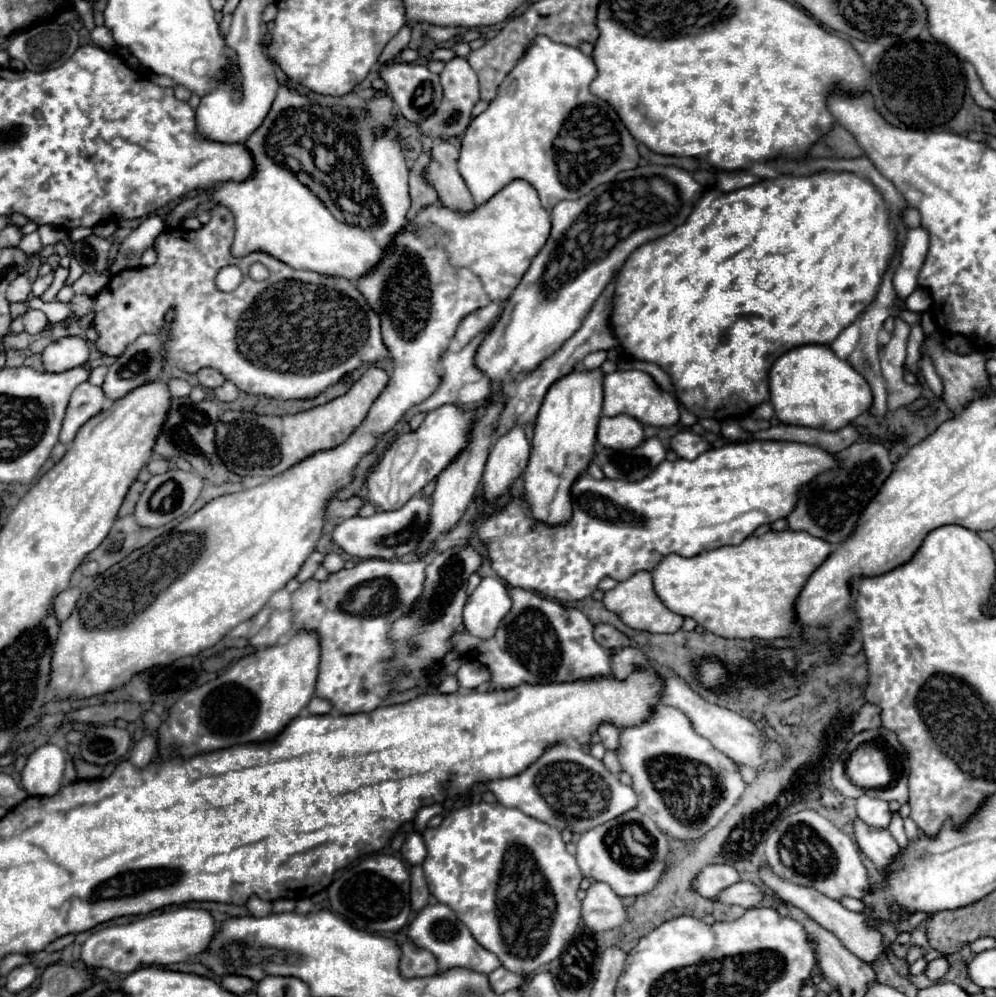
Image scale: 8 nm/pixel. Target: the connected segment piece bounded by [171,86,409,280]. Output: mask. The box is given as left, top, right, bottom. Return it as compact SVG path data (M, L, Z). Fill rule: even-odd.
M281 86L265 122L243 142L255 162L253 176L243 182L223 182L213 190L201 192L195 198L181 200L173 208L173 222L181 222L197 204L213 200L229 208L235 216L235 242L231 254L241 258L249 252L269 252L269 256L297 270L313 270L327 276L357 280L381 262L385 248L395 232L407 224L409 192L407 164L399 142L399 132L393 126L399 118L395 102L389 94L373 98L357 116L339 116L337 110L321 106L287 86ZM295 166L295 174L287 168Z

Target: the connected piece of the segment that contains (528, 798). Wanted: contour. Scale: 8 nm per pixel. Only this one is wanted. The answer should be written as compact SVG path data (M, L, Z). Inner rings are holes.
M557 742L521 774L489 780L485 786L503 806L519 808L541 822L571 832L585 832L637 806L637 794L633 788L623 786L615 774L605 770L601 760L583 752L575 742Z

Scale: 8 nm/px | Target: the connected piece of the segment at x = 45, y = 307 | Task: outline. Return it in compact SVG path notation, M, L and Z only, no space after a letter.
M33 298L33 300L27 300L27 304L29 304L29 308L39 308L39 310L43 310L43 312L47 314L49 322L53 322L53 324L63 322L63 320L75 316L75 314L73 314L73 308L71 308L69 304L63 304L63 302L47 302L47 304L45 304L45 302L41 302L39 298Z

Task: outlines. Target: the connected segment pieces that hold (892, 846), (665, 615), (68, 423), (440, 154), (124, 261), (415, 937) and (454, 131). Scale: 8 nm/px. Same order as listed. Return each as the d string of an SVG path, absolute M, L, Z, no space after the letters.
M855 818L853 834L861 852L877 866L879 872L885 872L901 850L887 828L869 828L869 824L865 824L861 818Z
M637 572L631 578L619 582L613 590L605 592L603 596L603 606L611 612L615 612L629 628L635 630L645 630L645 632L657 632L657 634L665 634L665 632L677 632L683 626L683 616L671 612L655 594L653 590L653 578L651 572Z
M89 382L79 384L71 394L67 414L65 414L65 420L63 420L63 428L61 428L61 434L59 434L59 442L69 444L75 438L77 430L89 418L99 414L105 408L105 404L107 404L107 400L105 400L105 394L103 394L101 388L97 388Z
M447 140L435 142L431 148L431 162L425 166L425 182L437 190L439 200L445 206L451 210L469 212L475 208L475 204L465 180L457 170L457 158L459 148L455 144Z
M155 214L155 216L147 216L121 244L119 244L119 252L115 256L115 260L111 262L107 276L115 276L117 272L129 270L129 268L139 268L141 264L141 256L147 248L151 248L155 244L155 238L167 228L167 214Z
M429 904L429 906L425 906L409 922L407 938L413 942L415 948L429 950L435 956L441 972L447 972L449 968L469 968L473 972L489 974L489 972L493 972L495 968L501 966L497 956L493 952L485 950L483 946L479 946L475 942L475 938L471 936L471 932L465 928L465 924L461 924L457 914L449 906L445 906L445 904Z
M455 56L453 60L449 60L441 72L441 86L443 86L443 102L437 108L437 112L429 118L425 118L419 128L421 134L431 136L433 140L441 140L441 138L451 138L451 136L459 136L465 132L465 128L471 122L471 110L475 106L475 102L479 100L479 84L477 84L477 74L473 72L473 68L469 66L469 62L465 58Z

